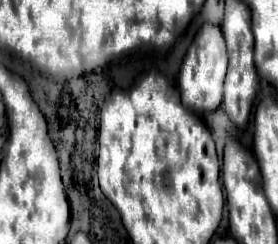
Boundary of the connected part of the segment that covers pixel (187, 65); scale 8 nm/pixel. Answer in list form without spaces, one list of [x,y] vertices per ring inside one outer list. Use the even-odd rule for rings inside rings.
[[[205,22],[197,32],[193,44],[189,46],[179,70],[179,92],[183,104],[195,110],[197,114],[217,110],[223,100],[225,72],[227,72],[227,48],[225,48],[223,32],[219,26]]]

